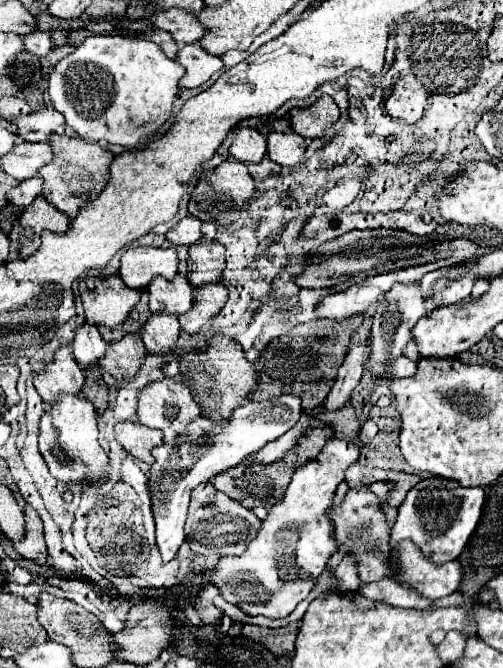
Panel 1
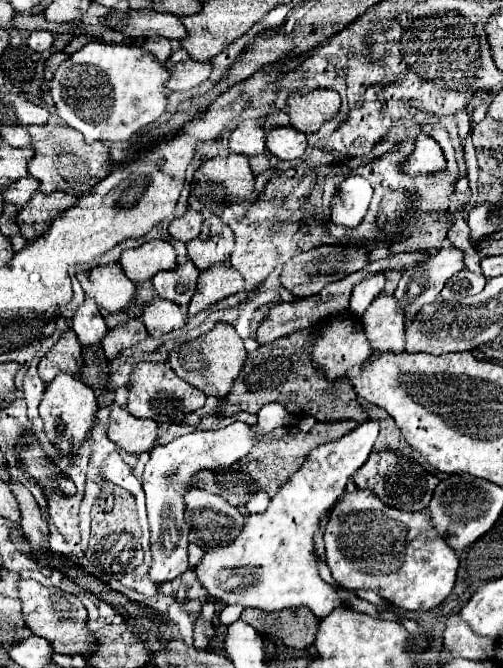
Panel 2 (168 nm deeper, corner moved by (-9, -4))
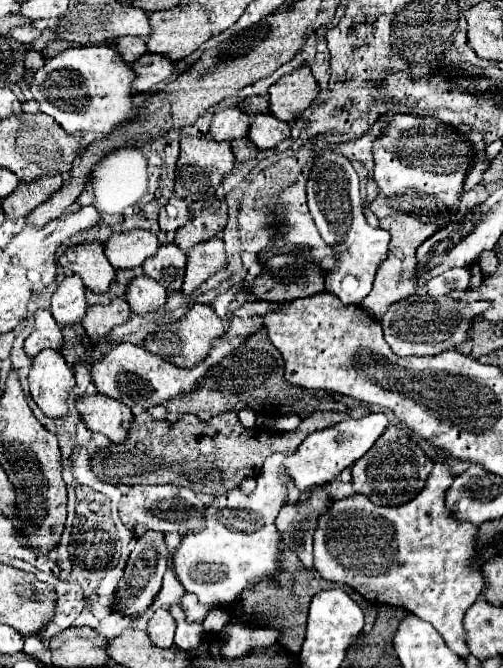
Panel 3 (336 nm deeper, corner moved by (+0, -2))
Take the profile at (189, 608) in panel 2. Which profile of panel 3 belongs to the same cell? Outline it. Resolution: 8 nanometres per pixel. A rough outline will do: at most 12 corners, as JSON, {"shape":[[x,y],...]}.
{"shape":[[183,611],[173,613],[177,621],[175,645],[183,651],[203,641],[203,625],[189,623]]}

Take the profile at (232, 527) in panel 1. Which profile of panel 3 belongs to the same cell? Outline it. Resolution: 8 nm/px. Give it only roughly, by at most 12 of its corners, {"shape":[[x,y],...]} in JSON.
{"shape":[[135,485],[121,497],[121,521],[185,535],[205,529],[207,505],[175,485]]}

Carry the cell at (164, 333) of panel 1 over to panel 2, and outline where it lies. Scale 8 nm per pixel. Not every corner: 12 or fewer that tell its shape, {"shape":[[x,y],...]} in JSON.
{"shape":[[156,295],[142,321],[152,337],[180,329],[182,307]]}

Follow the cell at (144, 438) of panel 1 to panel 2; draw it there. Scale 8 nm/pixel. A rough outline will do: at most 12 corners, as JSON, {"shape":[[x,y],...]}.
{"shape":[[110,411],[108,439],[130,455],[158,443],[158,423]]}

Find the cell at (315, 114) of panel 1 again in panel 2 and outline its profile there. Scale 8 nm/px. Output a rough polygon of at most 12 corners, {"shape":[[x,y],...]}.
{"shape":[[332,89],[288,95],[290,125],[316,133],[340,109]]}

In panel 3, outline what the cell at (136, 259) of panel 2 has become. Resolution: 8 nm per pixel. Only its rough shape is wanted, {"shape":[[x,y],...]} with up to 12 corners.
{"shape":[[151,231],[113,233],[105,255],[115,269],[141,267],[159,251]]}

